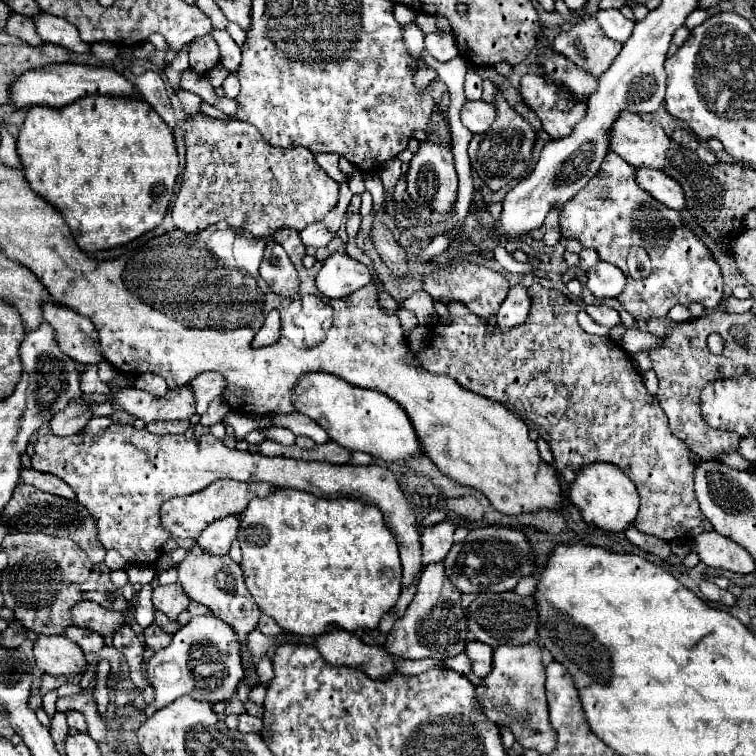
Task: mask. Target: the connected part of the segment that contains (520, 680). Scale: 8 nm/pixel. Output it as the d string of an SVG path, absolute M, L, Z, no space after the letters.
M499 646L493 652L493 672L477 686L477 700L485 714L495 724L505 724L513 732L515 740L527 750L533 748L539 754L547 754L557 744L557 732L549 722L549 710L545 700L545 666L541 662L541 648L529 646Z

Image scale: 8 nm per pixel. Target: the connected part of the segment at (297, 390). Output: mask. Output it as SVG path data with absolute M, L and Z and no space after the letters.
M309 372L305 376L299 376L299 380L295 382L291 402L299 414L309 416L329 434L333 442L345 446L347 450L367 452L387 462L421 454L419 440L411 430L407 414L403 412L403 408L399 408L399 404L395 404L381 392L353 386L343 378L327 372Z

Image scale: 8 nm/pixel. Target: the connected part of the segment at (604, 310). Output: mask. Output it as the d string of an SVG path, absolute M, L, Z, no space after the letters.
M593 304L593 306L585 306L585 312L601 326L607 326L607 328L615 328L621 324L621 318L619 318L619 312L605 306L605 304Z

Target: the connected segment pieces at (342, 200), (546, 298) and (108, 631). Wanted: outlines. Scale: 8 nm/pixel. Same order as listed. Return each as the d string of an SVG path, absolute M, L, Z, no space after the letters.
M339 184L339 202L337 202L337 206L325 216L325 220L321 220L319 224L307 226L301 232L301 240L307 248L309 246L323 248L333 240L335 232L339 230L339 226L343 222L343 216L347 212L347 206L349 206L351 198L353 198L353 192L349 190L349 184Z
M539 282L528 287L529 297L532 299L533 308L531 308L531 314L527 318L527 322L523 322L521 326L515 326L511 328L511 332L499 332L499 328L495 328L495 334L493 336L485 336L485 322L483 320L475 320L475 316L471 316L471 312L467 312L467 308L463 308L463 304L449 304L449 314L451 314L451 324L449 326L443 326L443 324L437 324L437 326L431 326L431 346L427 350L421 350L417 354L417 360L419 364L423 364L423 368L427 368L429 372L433 374L447 374L451 378L455 378L461 386L469 388L471 392L475 394L481 394L485 398L491 398L499 404L503 404L507 410L511 410L513 414L517 414L525 424L527 428L535 428L547 436L541 436L547 440L551 452L553 452L553 462L555 462L555 472L557 476L561 478L563 482L563 490L567 492L577 476L577 472L587 466L587 464L593 464L593 462L609 462L609 464L615 464L617 468L621 468L629 478L631 482L637 486L637 492L641 496L641 508L639 508L639 514L635 518L635 528L643 534L651 534L655 538L661 538L661 540L683 540L683 542L691 542L693 538L697 538L699 534L703 532L709 532L711 530L711 524L707 522L707 518L703 516L703 512L699 510L699 504L697 504L697 498L695 498L695 490L693 490L693 474L695 474L695 466L697 466L697 460L695 456L691 456L691 450L687 448L687 444L683 444L683 440L679 440L677 436L671 434L669 430L669 424L667 424L667 416L665 412L661 410L659 402L655 396L651 396L643 384L643 378L639 376L639 372L635 370L635 366L631 364L631 358L625 354L625 350L615 344L611 338L603 338L603 336L593 336L593 334L587 334L579 322L577 322L577 312L579 312L579 304L571 298L567 298L563 292L559 290L549 290L549 288L543 288Z
M83 600L73 608L73 620L75 626L79 628L87 628L87 630L95 630L105 638L105 646L113 644L113 636L115 632L125 626L125 614L119 612L111 612L107 608L99 608L99 604Z

